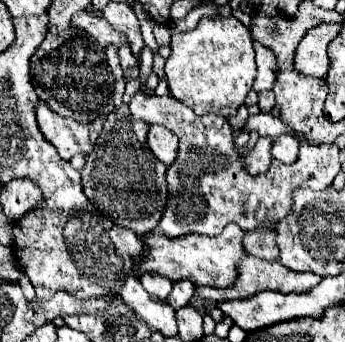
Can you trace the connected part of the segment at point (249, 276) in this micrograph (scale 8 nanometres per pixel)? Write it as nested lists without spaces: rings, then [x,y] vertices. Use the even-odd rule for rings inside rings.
[[[245,256],[245,262],[241,262],[241,266],[237,266],[237,282],[233,282],[233,286],[227,286],[225,290],[213,290],[213,288],[205,288],[205,286],[197,286],[195,294],[203,300],[211,300],[211,302],[223,302],[223,300],[237,300],[237,298],[251,298],[253,294],[259,294],[263,290],[275,290],[275,292],[305,292],[311,290],[317,282],[321,282],[321,276],[317,274],[303,274],[303,272],[293,272],[289,268],[285,268],[279,260],[275,262],[265,262],[261,258],[255,256]]]

